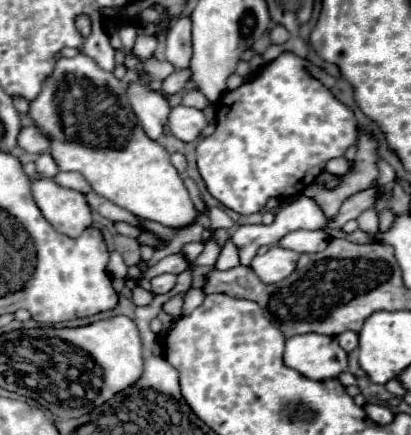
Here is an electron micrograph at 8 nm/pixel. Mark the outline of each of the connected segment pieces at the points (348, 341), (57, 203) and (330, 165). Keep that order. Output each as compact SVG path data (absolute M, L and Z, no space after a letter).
M343 332L341 336L337 336L337 340L339 340L339 346L349 354L351 350L357 348L357 340L359 340L359 336L357 336L355 332Z
M37 178L31 184L31 190L41 214L57 232L77 238L93 224L91 208L81 192L63 188L51 178Z
M341 156L341 158L333 158L333 160L327 162L325 170L327 170L329 174L333 174L333 176L343 176L343 174L349 170L349 162L347 162L343 156Z

